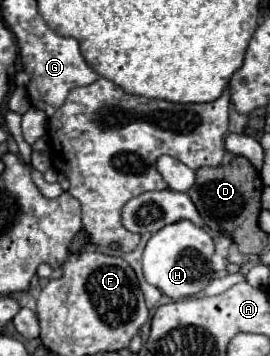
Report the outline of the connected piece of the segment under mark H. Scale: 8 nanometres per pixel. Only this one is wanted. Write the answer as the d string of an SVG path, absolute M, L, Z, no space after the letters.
M179 221L159 229L145 245L143 251L143 275L145 281L157 287L169 299L191 297L203 291L213 279L215 271L211 267L213 239L207 231L193 225L191 221Z

